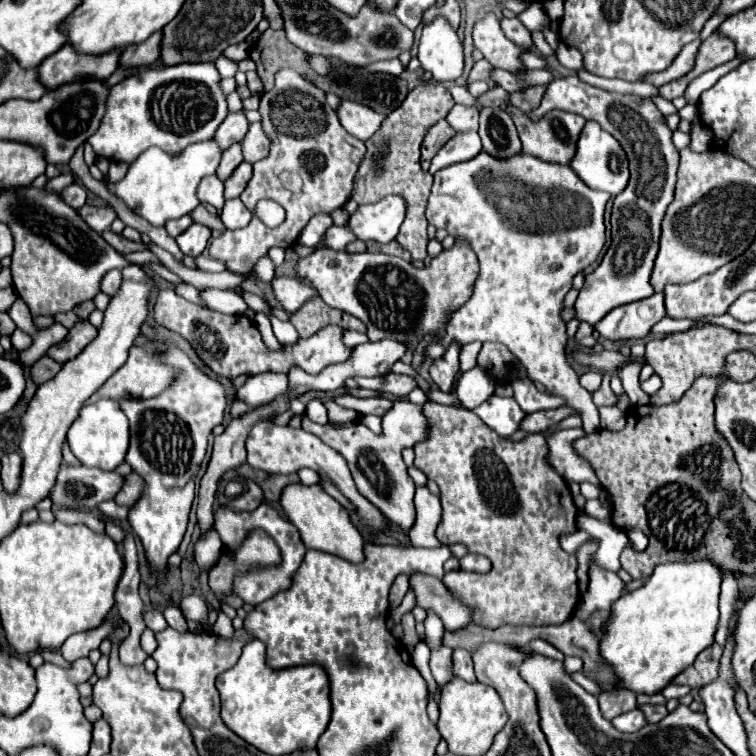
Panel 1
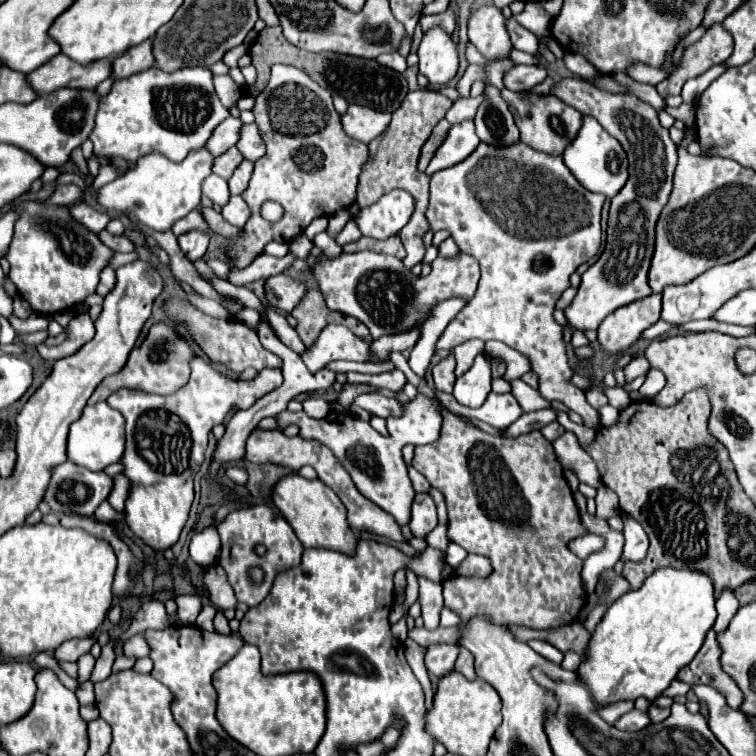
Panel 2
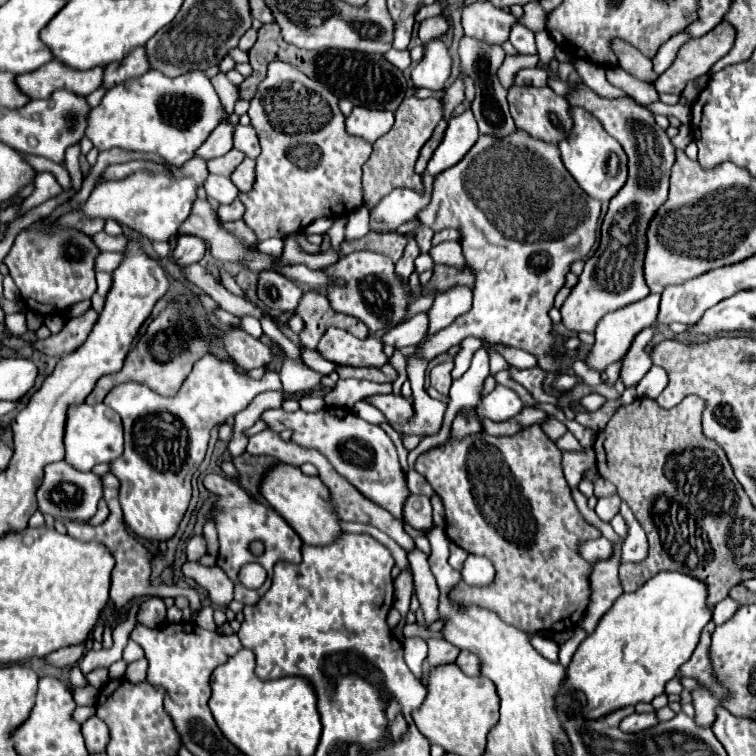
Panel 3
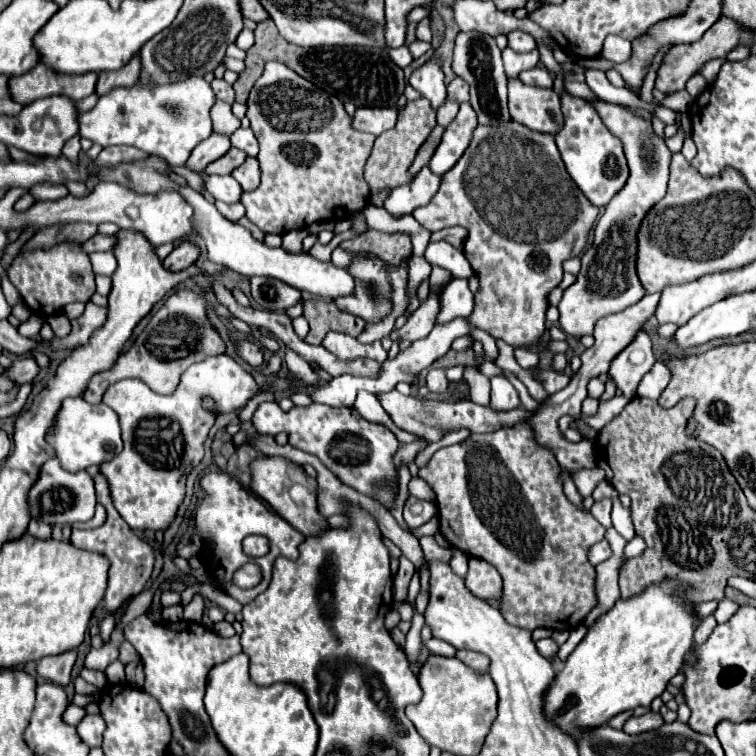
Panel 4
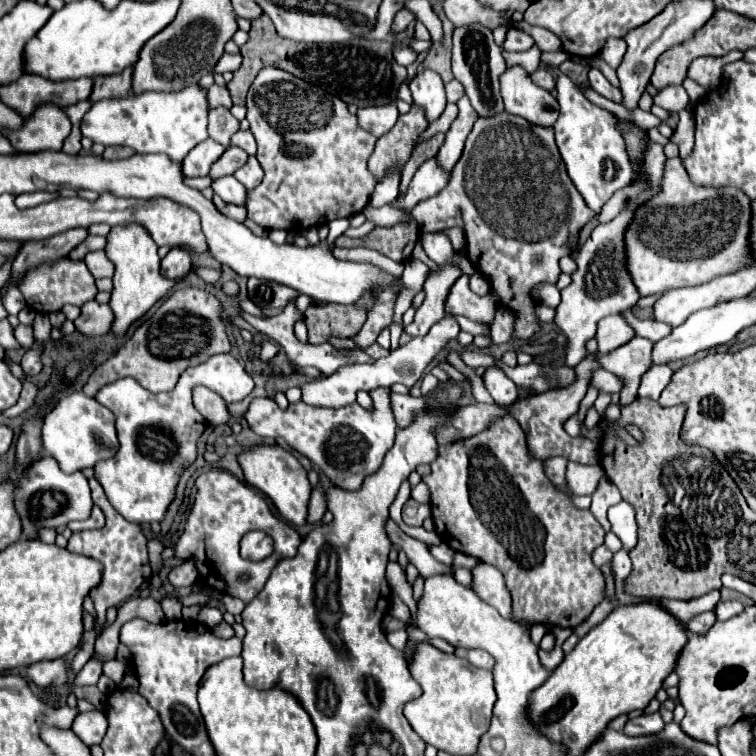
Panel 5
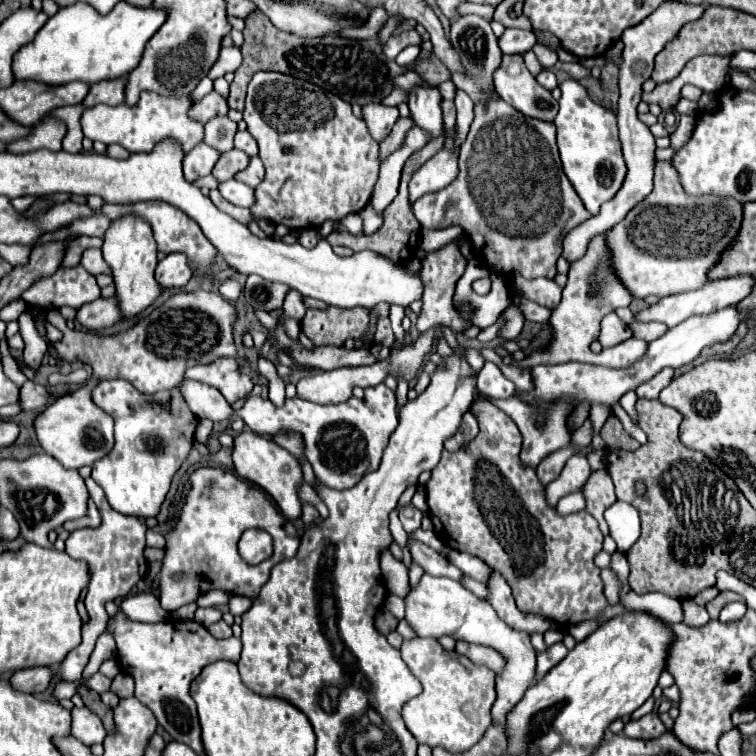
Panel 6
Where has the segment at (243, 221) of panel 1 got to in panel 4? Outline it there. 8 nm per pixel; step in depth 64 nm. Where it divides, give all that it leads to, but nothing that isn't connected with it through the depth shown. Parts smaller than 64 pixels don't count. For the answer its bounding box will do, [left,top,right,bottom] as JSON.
[216,202,246,222]

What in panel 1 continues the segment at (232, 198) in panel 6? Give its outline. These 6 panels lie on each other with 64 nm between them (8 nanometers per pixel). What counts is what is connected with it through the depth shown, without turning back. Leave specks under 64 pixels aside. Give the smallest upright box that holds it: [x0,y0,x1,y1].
[198,174,226,210]

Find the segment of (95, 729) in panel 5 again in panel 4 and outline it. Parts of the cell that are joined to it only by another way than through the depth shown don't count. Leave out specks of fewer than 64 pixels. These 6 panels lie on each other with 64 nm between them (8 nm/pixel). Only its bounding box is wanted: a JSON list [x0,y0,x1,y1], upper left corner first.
[76,714,104,748]

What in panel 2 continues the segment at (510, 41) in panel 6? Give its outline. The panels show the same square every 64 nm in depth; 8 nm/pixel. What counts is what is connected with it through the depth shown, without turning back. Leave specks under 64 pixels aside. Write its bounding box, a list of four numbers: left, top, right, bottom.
[506,18,538,54]

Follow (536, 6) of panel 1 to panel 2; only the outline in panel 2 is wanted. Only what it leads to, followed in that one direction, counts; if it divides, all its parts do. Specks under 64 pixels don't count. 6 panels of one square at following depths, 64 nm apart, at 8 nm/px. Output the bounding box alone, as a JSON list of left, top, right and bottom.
[514,2,552,38]

